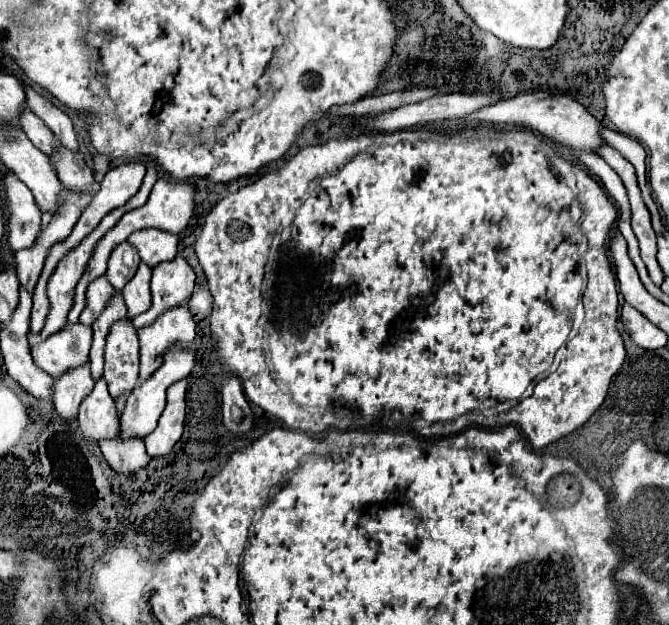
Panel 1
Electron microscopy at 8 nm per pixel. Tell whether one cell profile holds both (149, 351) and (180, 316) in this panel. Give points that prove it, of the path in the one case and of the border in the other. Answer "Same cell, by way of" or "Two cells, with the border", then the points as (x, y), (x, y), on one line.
Same cell, by way of (151, 346), (174, 331)

